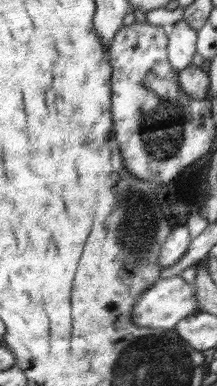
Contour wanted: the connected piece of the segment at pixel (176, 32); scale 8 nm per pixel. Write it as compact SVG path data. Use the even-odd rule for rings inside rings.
M185 20L168 28L168 59L172 67L181 71L192 65L193 55L196 52L197 30L191 28Z

